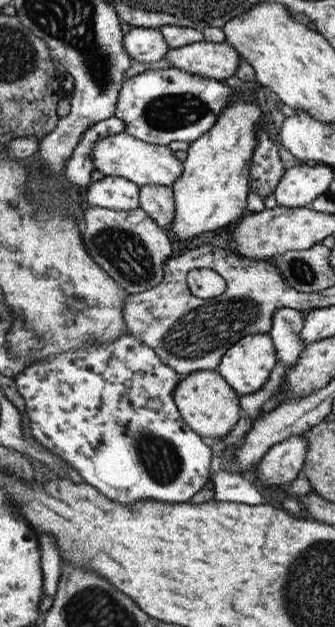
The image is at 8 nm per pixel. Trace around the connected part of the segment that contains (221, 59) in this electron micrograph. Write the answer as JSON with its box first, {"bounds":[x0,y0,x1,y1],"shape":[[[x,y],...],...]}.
{"bounds":[165,42,241,81],"shape":[[[195,42],[169,50],[165,56],[171,67],[199,77],[226,81],[235,76],[241,58],[233,45],[226,42]]]}

